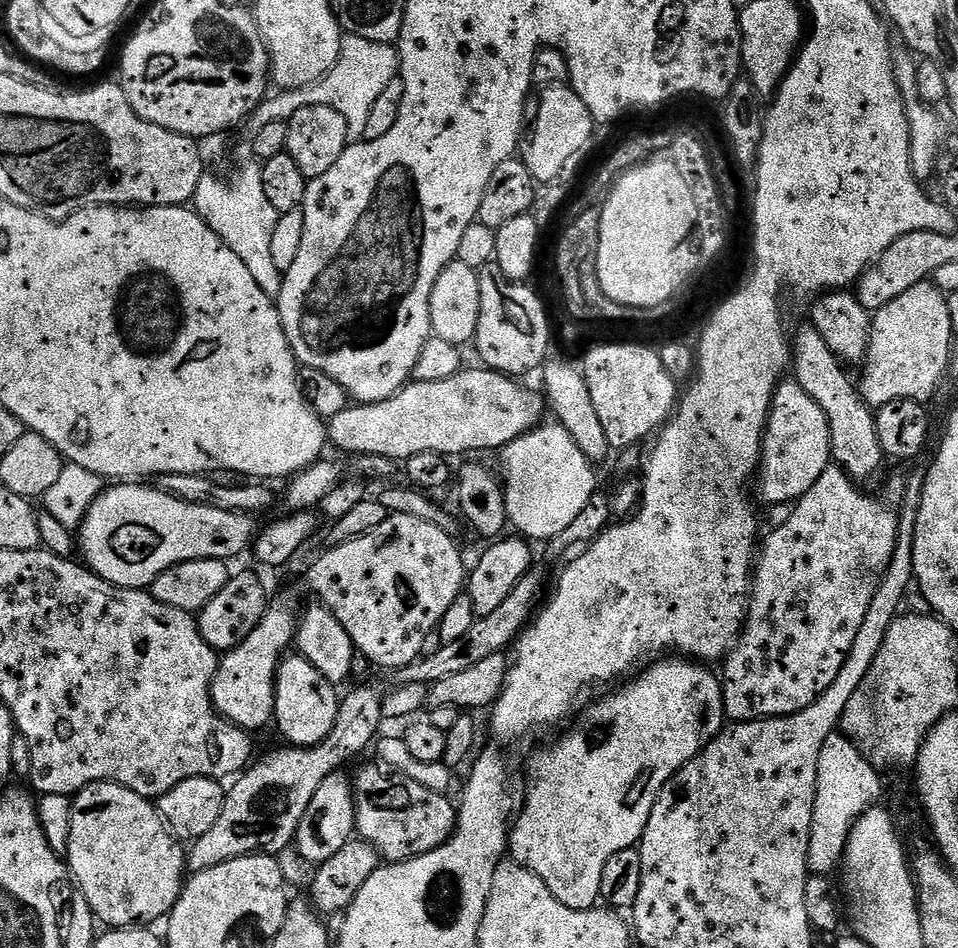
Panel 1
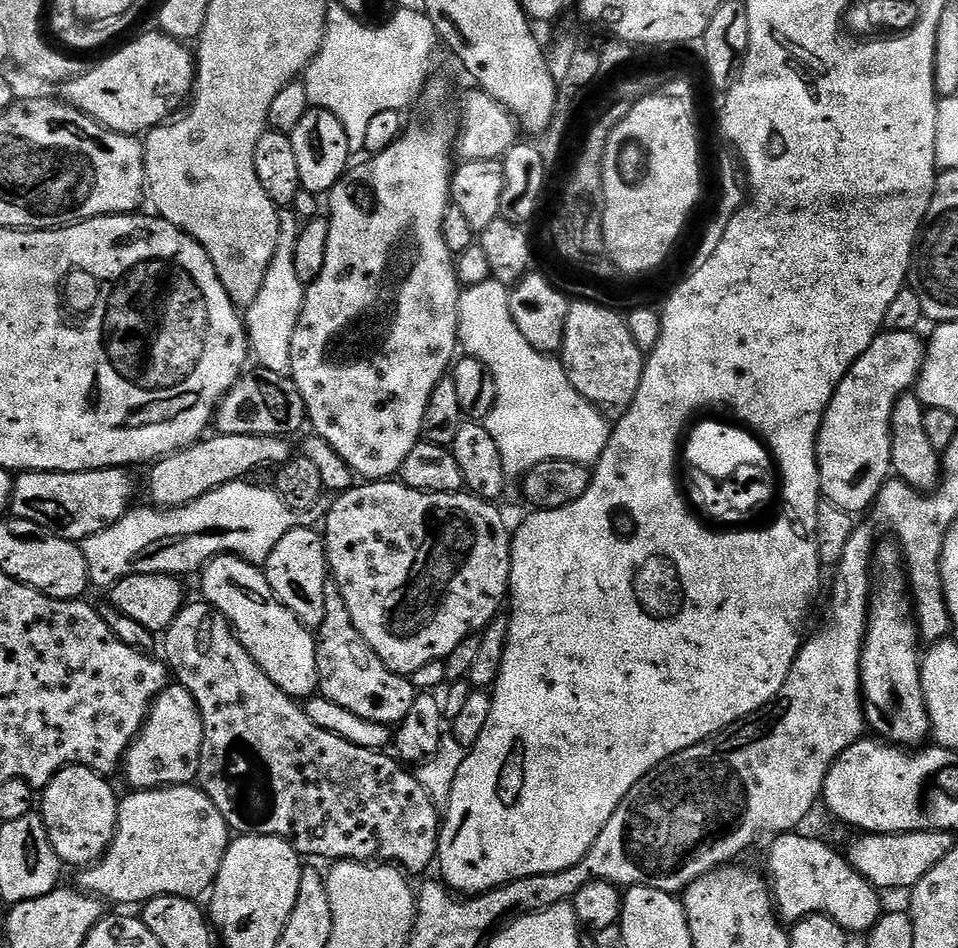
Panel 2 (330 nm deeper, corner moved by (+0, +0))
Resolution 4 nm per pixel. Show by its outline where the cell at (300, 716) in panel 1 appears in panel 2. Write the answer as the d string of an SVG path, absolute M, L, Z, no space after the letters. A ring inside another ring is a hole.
M215 556L204 565L200 578L203 599L228 620L241 646L257 666L286 695L311 697L318 688L317 637L278 602L263 571L255 564L247 564L240 556Z

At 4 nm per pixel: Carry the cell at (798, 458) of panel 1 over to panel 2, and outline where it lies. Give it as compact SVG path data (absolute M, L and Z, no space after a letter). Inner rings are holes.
M881 331L875 342L854 362L852 369L842 378L834 398L824 411L824 421L816 433L816 469L820 475L820 491L827 503L838 506L843 512L857 514L873 507L880 487L890 479L890 434L892 433L892 411L900 396L905 395L920 377L926 347L916 332Z

